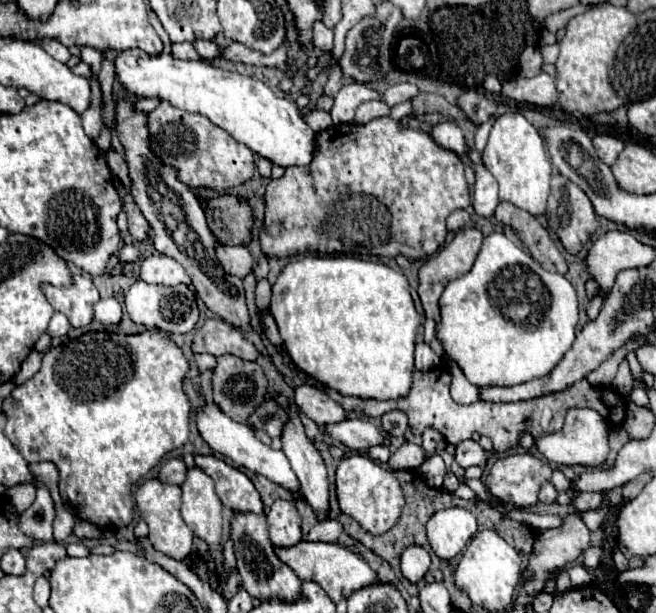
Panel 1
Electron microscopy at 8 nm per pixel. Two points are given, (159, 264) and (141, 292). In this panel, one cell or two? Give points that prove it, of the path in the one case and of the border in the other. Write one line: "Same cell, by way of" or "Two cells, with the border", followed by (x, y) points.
Two cells, with the border (137, 278), (140, 278), (142, 279), (142, 281), (151, 284), (160, 284), (167, 286), (176, 286), (184, 284), (189, 285), (191, 287)

